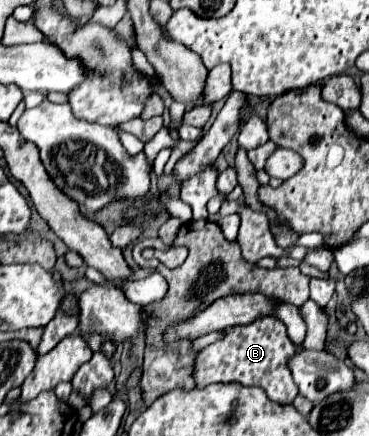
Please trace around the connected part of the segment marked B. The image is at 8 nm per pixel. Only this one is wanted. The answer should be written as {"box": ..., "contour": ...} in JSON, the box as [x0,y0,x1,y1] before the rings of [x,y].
{"box":[193,317,299,403],"contour":[[[257,317],[257,321],[251,321],[249,325],[235,325],[233,329],[225,329],[221,339],[197,353],[193,365],[195,387],[203,389],[211,383],[239,381],[243,385],[263,387],[267,397],[275,403],[293,403],[299,389],[291,377],[289,359],[297,351],[297,345],[289,339],[287,327],[279,317]]]}

